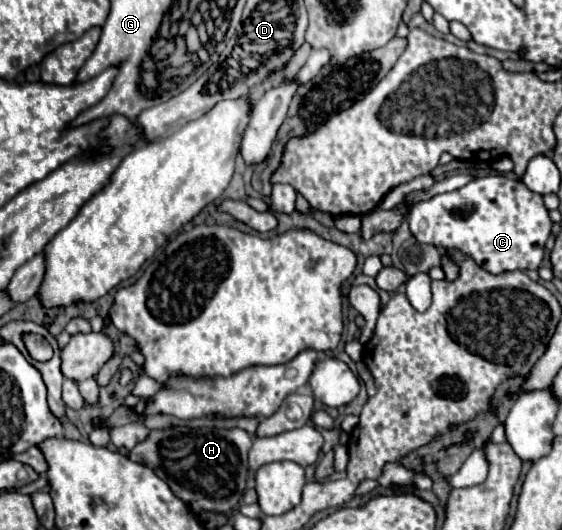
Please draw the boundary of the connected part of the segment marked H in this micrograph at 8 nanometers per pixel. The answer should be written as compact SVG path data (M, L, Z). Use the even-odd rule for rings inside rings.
M182 425L154 429L150 435L136 443L130 451L130 459L152 467L160 479L164 479L178 499L184 499L194 511L220 511L230 513L232 505L240 501L248 477L248 451L252 447L252 435L240 427L200 427L190 429Z

